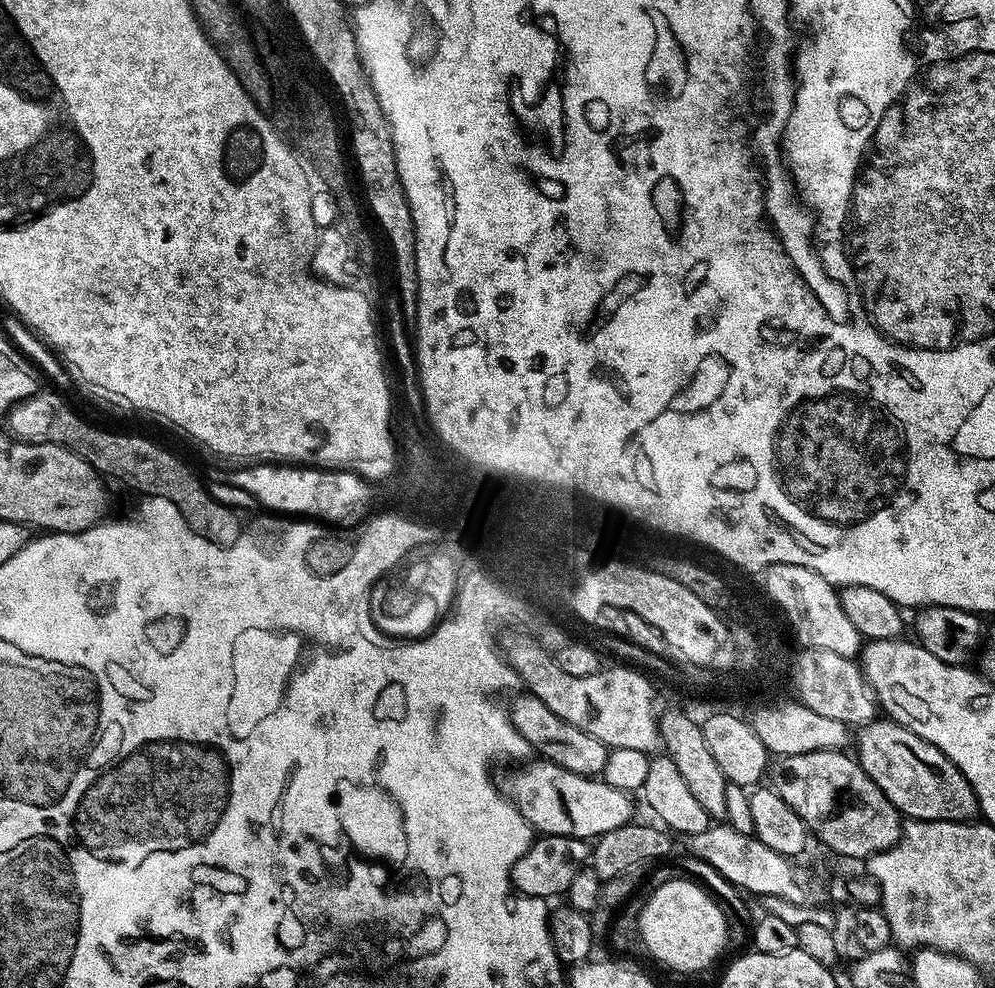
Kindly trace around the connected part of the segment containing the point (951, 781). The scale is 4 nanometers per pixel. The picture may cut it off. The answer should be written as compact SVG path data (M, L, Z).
M887 718L861 725L857 732L854 738L857 763L903 817L967 823L979 813L977 796L965 776L932 743Z

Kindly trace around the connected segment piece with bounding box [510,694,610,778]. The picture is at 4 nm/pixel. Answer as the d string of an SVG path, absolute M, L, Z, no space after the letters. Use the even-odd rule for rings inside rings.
M523 694L517 698L513 704L510 704L510 715L512 724L528 743L529 749L536 748L541 757L546 760L552 760L558 766L570 770L574 774L582 774L589 778L596 778L601 775L606 766L608 745L603 744L594 734L586 734L586 730L578 730L578 726L570 726L566 718L558 718L546 702L542 702L531 694Z

